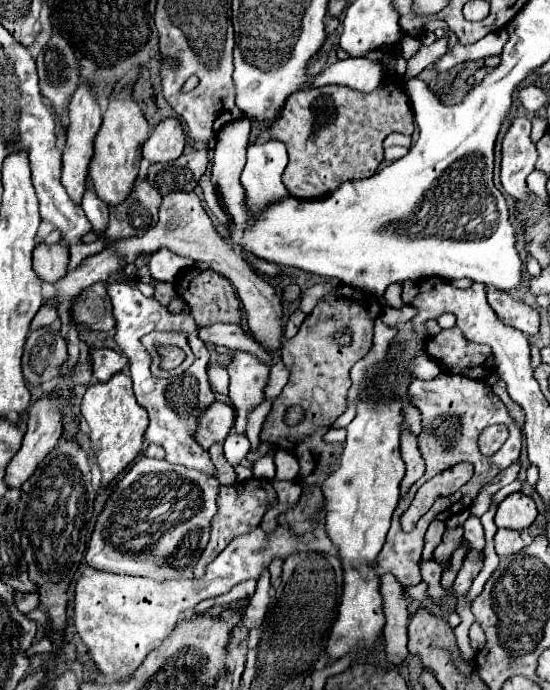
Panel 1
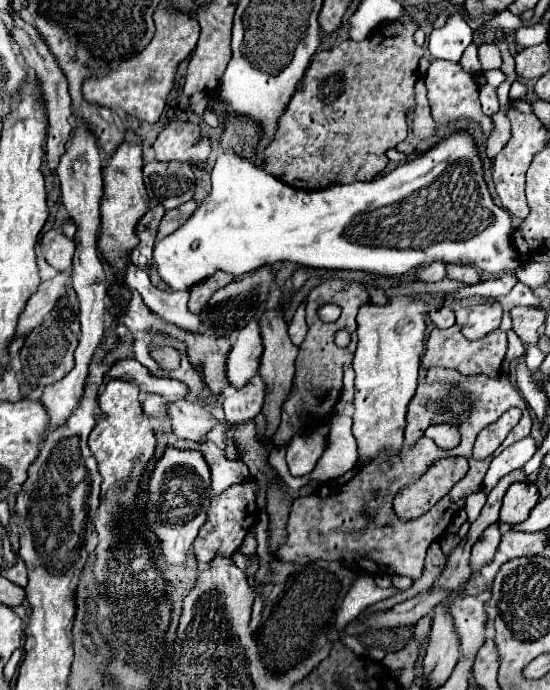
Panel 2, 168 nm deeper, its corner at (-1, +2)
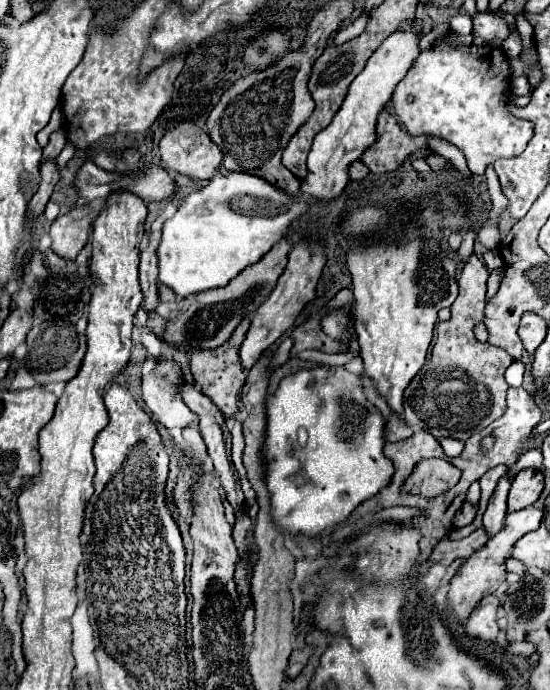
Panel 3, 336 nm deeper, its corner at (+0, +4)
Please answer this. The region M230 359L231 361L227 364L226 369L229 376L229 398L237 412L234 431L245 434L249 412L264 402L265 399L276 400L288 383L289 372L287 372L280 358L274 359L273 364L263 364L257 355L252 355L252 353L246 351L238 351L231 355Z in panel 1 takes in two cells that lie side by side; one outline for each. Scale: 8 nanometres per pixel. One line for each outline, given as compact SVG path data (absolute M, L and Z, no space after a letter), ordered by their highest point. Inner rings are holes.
M238 351L226 366L229 376L229 398L235 408L234 431L245 434L247 416L264 402L264 387L270 374L269 364L263 364L257 355Z
M280 358L274 359L273 364L269 364L270 374L266 387L264 387L264 399L276 400L280 392L284 390L288 383L289 372Z

